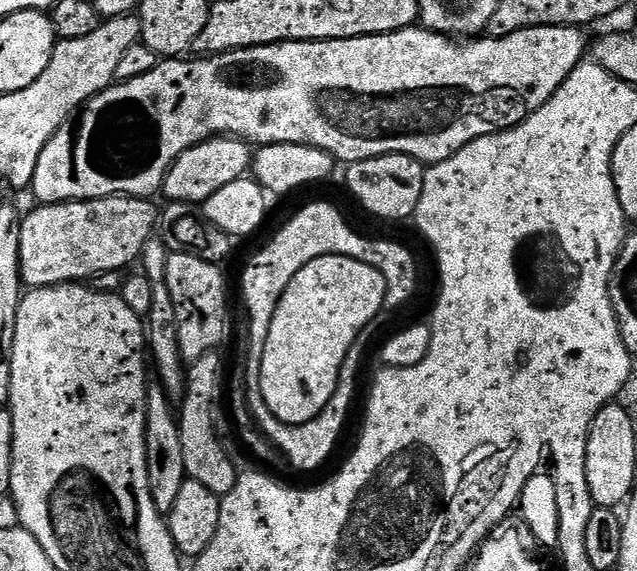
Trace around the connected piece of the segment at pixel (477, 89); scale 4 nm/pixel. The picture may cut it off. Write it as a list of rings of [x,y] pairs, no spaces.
[[[545,26],[544,28],[517,30],[503,38],[474,36],[469,40],[455,40],[445,34],[438,34],[435,30],[411,28],[397,30],[391,34],[373,34],[363,38],[329,38],[327,42],[273,42],[267,46],[245,46],[223,54],[187,58],[179,56],[173,60],[162,60],[159,61],[156,68],[152,68],[152,72],[148,72],[148,76],[136,76],[136,80],[112,84],[108,89],[91,98],[82,107],[73,125],[61,126],[56,131],[52,140],[48,140],[44,152],[40,152],[40,164],[36,164],[32,191],[34,190],[35,196],[39,198],[37,201],[42,204],[87,202],[93,198],[115,196],[149,199],[154,196],[150,194],[157,195],[161,191],[162,181],[166,179],[166,173],[170,171],[171,164],[185,150],[219,136],[241,138],[259,147],[281,142],[315,146],[328,152],[335,160],[343,164],[368,160],[385,154],[408,154],[423,164],[443,162],[448,160],[448,156],[460,152],[460,148],[464,148],[472,140],[489,134],[499,134],[501,130],[511,130],[512,127],[520,125],[525,118],[533,116],[558,91],[560,84],[568,80],[576,64],[580,64],[587,57],[588,42],[586,46],[586,38],[582,34],[585,33],[577,26]]]

